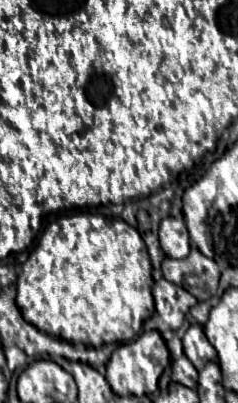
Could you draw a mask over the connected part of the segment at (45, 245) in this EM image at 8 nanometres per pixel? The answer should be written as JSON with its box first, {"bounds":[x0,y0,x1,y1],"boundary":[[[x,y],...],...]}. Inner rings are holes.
{"bounds":[17,213,155,347],"boundary":[[[81,213],[81,215],[67,215],[67,217],[59,217],[57,221],[53,221],[45,233],[39,239],[39,245],[33,249],[33,253],[29,255],[29,259],[23,265],[23,273],[19,273],[17,277],[17,305],[21,309],[21,315],[27,323],[35,325],[39,331],[57,337],[57,339],[65,339],[71,343],[85,343],[91,347],[101,347],[103,343],[123,343],[135,336],[141,330],[143,323],[154,313],[155,304],[153,295],[151,295],[151,285],[153,285],[153,277],[151,277],[151,259],[147,253],[147,247],[141,239],[141,235],[137,233],[135,227],[131,227],[129,223],[125,223],[123,219],[109,219],[105,215],[91,215],[91,213]]]}

